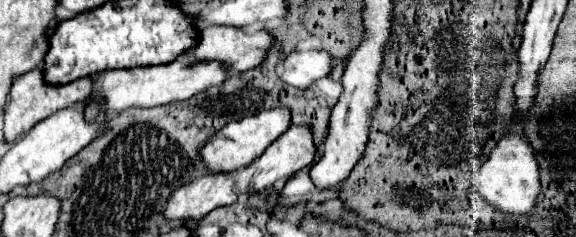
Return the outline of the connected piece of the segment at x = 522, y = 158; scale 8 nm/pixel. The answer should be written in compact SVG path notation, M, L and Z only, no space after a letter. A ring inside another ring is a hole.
M516 124L512 136L506 136L498 142L498 146L490 152L488 160L472 178L478 194L492 206L506 210L510 214L524 214L536 204L536 196L540 194L540 178L538 164L534 160L532 148L522 138L522 124Z

